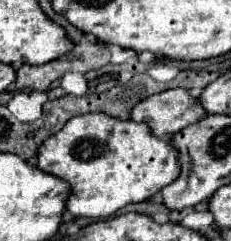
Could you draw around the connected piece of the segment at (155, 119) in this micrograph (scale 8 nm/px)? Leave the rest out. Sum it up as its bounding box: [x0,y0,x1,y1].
[131,89,205,135]

